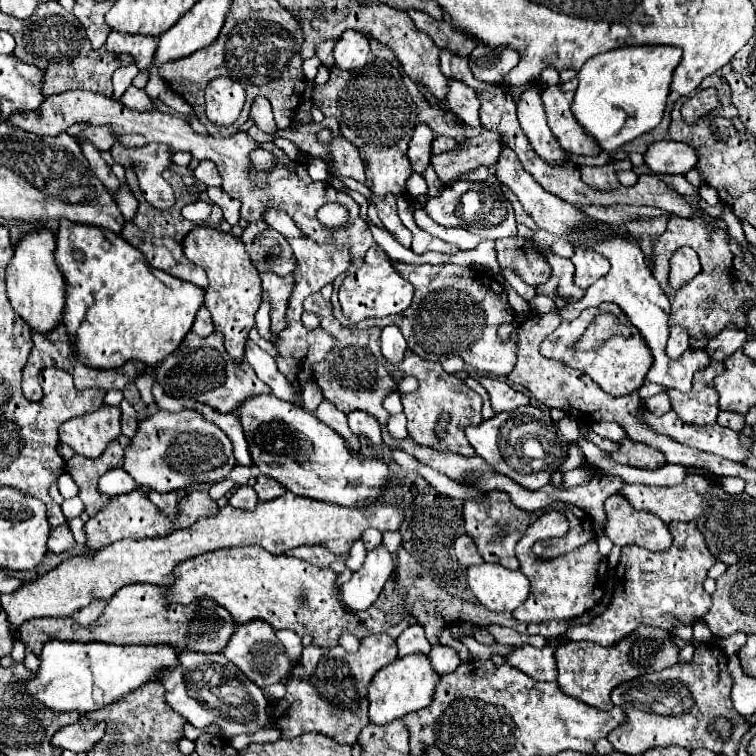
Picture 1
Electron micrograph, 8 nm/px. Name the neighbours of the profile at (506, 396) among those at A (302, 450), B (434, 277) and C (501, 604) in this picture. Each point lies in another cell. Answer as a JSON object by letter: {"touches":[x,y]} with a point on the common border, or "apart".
{"A":"apart","B":{"touches":[489,375]},"C":"apart"}

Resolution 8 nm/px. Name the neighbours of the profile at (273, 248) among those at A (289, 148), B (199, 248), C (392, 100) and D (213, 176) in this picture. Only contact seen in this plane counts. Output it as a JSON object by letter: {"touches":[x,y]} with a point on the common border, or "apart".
{"A":"apart","B":{"touches":[256,269]},"C":"apart","D":"apart"}

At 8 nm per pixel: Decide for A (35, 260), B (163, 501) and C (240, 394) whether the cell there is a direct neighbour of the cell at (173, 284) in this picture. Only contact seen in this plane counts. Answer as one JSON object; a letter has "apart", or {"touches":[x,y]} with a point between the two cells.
{"A":{"touches":[62,275]},"B":"apart","C":{"touches":[169,355]}}

